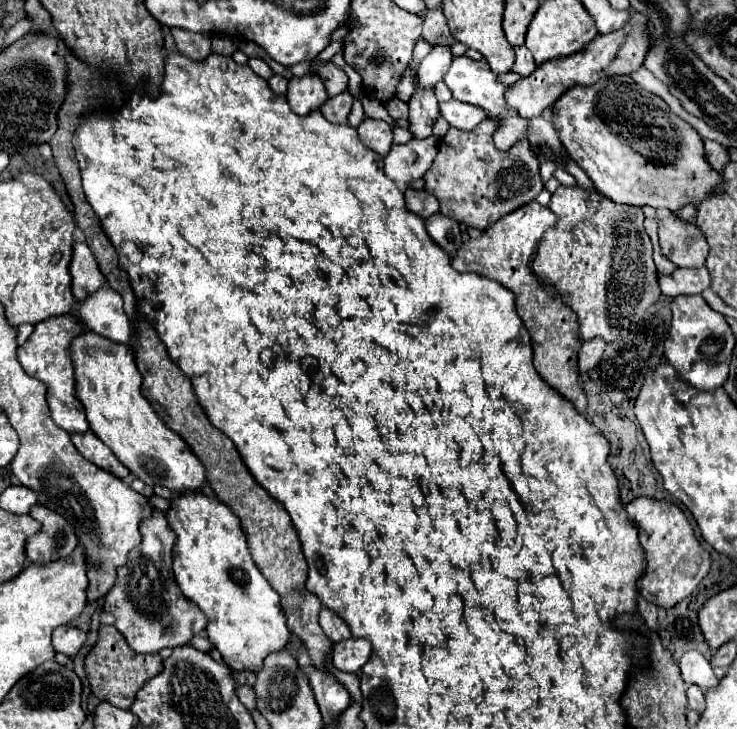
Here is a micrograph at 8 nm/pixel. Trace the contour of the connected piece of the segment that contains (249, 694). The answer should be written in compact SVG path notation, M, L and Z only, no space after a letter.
M240 685L236 689L236 694L239 700L248 710L255 709L256 695L252 687L249 687L247 685Z

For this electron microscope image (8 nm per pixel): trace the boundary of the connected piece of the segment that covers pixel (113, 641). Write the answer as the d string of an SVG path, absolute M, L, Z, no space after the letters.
M110 624L100 626L98 642L94 644L94 648L88 652L88 656L84 660L84 670L86 670L86 676L88 676L94 696L110 702L122 710L130 708L140 686L146 680L150 680L152 676L156 676L160 672L160 668L162 668L160 654L144 654L142 656L142 654L132 652L132 648L128 648L124 636L120 636L120 632Z

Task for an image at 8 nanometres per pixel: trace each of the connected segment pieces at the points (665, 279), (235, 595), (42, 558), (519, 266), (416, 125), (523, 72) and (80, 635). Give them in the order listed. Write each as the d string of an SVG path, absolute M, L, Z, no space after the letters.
M678 268L672 276L660 276L660 288L666 296L680 296L680 294L702 294L710 286L710 274L702 268Z
M182 492L172 502L166 520L176 534L172 550L174 578L184 596L208 618L208 640L212 640L234 672L258 672L270 652L278 652L288 644L290 632L280 606L280 594L274 592L250 558L238 516L216 496Z
M36 504L30 516L42 524L40 532L28 538L26 558L32 564L50 564L64 556L70 556L78 544L72 526L56 512Z
M532 200L516 212L510 212L508 216L500 218L496 224L484 230L480 238L466 242L456 252L452 266L458 272L476 272L480 276L492 278L514 292L516 312L532 336L534 366L538 374L550 388L560 392L562 398L570 400L570 404L574 404L578 412L586 414L588 398L578 382L578 352L582 348L578 316L570 306L562 302L556 288L550 284L544 286L542 278L536 276L532 270L532 260L540 244L540 238L546 232L546 228L550 228L554 222L556 216L550 212L550 208L544 208L536 200Z
M416 82L414 94L408 102L410 106L410 132L414 134L414 138L426 138L432 134L432 126L440 114L438 110L438 100L436 100L436 92L434 86L432 88L420 88Z
M516 46L516 48L514 48L514 52L516 52L516 62L514 62L512 72L520 74L520 76L528 76L528 74L536 68L534 56L528 52L528 48L526 48L526 46Z
M58 626L52 632L52 646L56 652L62 652L66 656L78 654L86 640L86 634L74 626Z

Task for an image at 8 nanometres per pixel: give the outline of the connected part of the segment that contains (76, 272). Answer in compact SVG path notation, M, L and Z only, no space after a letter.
M82 240L74 242L72 262L70 262L70 276L72 276L72 294L76 300L84 300L88 294L96 292L104 286L104 276L96 264L94 254L90 252L88 244Z

